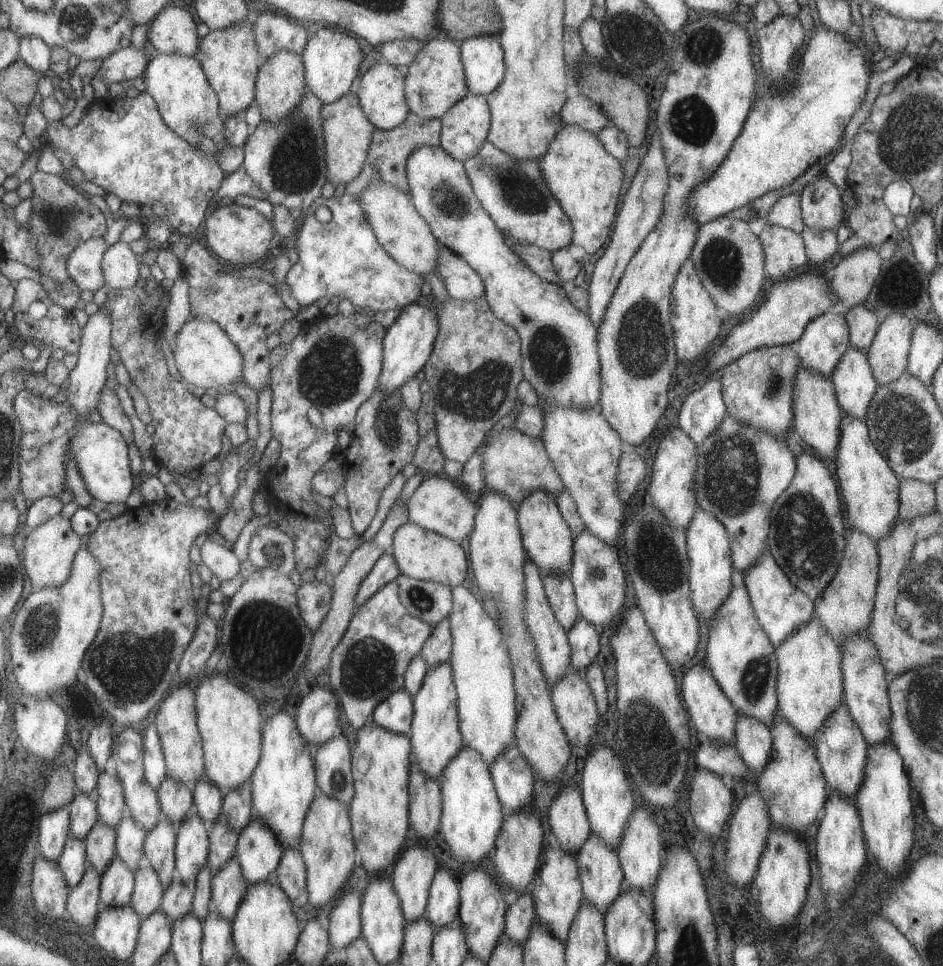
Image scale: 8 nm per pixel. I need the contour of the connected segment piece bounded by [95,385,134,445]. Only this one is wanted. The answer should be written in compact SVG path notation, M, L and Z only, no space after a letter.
M107 385L102 387L96 410L101 414L102 421L114 427L127 440L127 444L134 442L134 430L128 416L122 411L120 400L116 393Z

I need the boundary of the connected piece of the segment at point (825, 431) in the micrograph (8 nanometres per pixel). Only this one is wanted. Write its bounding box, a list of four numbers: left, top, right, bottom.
[792,365,843,461]

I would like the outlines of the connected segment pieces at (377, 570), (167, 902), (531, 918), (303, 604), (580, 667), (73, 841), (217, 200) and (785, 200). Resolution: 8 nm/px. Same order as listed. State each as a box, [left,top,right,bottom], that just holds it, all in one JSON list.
[[357,552,400,608],[160,877,195,922],[505,892,537,946],[297,579,332,632],[567,617,600,672],[58,836,88,890],[211,166,267,208],[766,191,805,234]]

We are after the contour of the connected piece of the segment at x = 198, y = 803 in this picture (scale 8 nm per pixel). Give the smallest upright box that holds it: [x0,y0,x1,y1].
[191,774,223,826]

